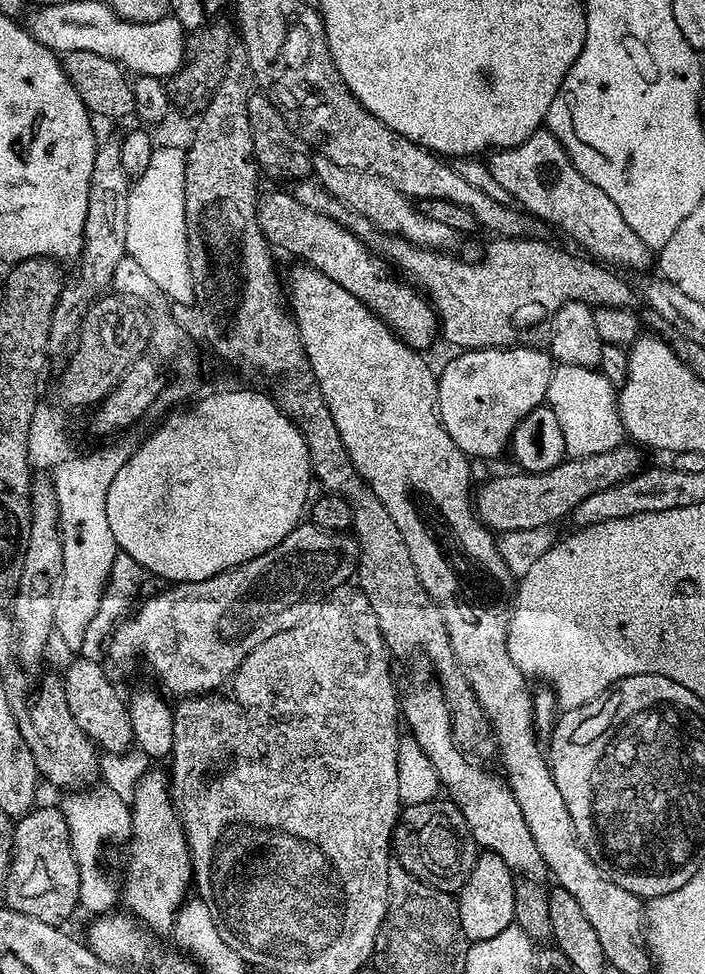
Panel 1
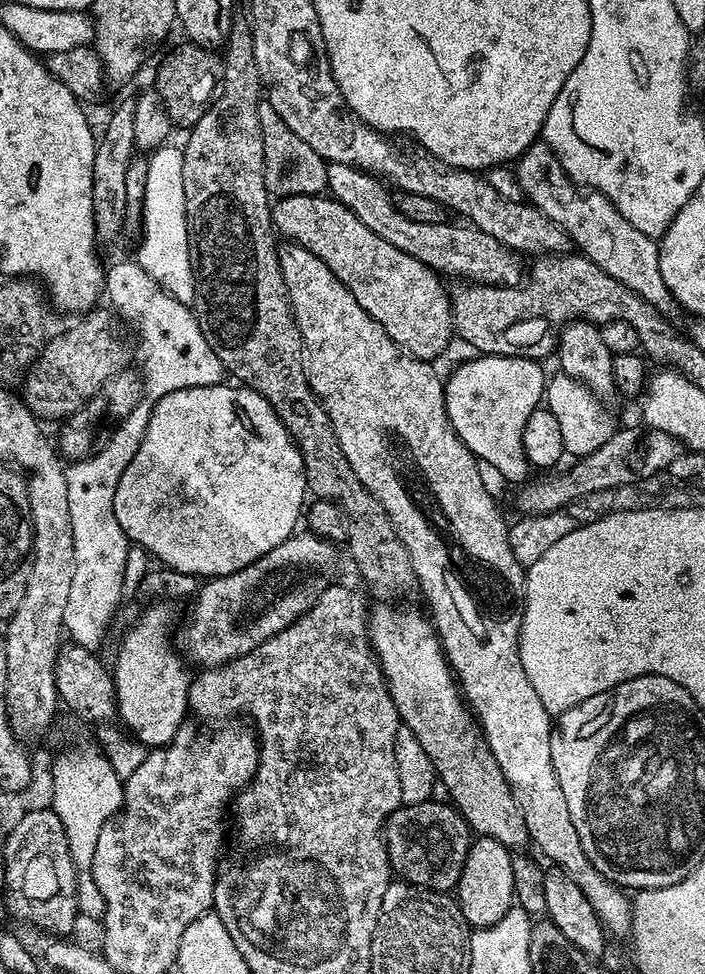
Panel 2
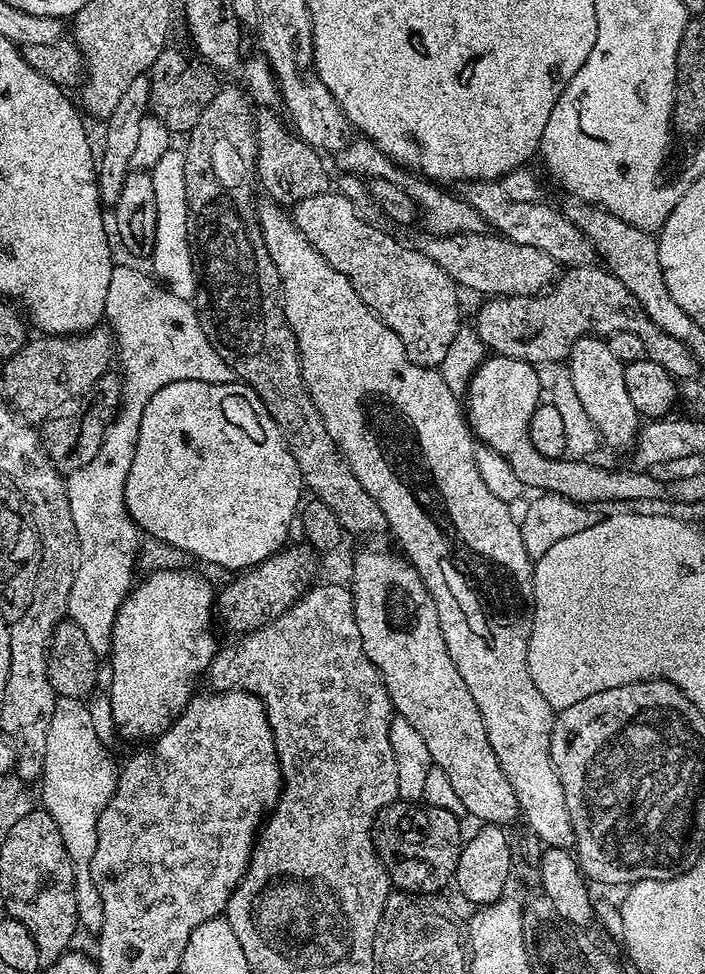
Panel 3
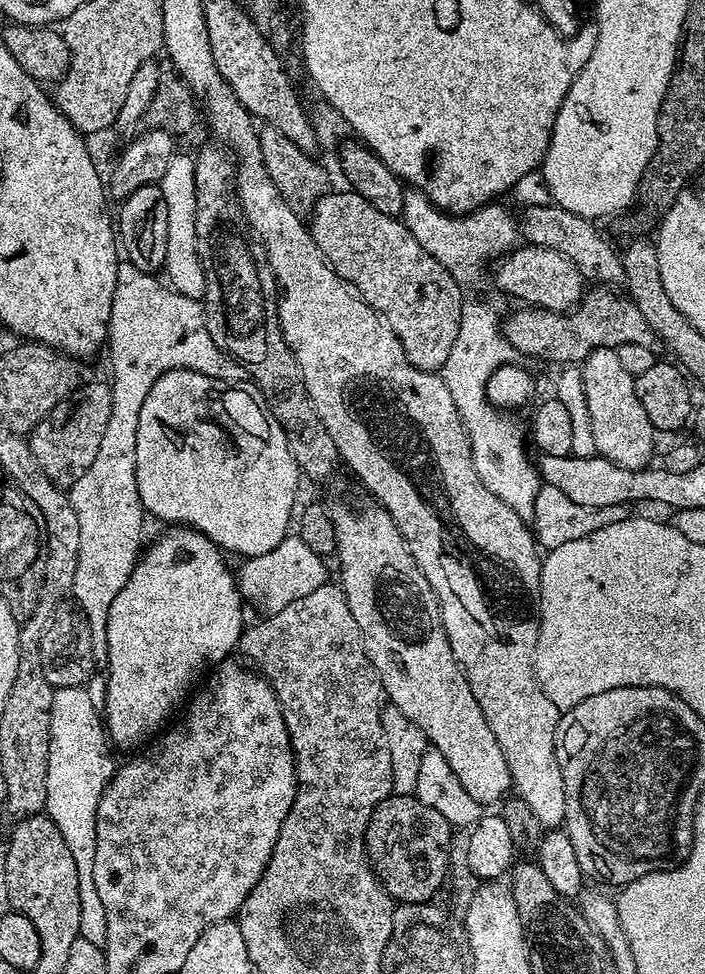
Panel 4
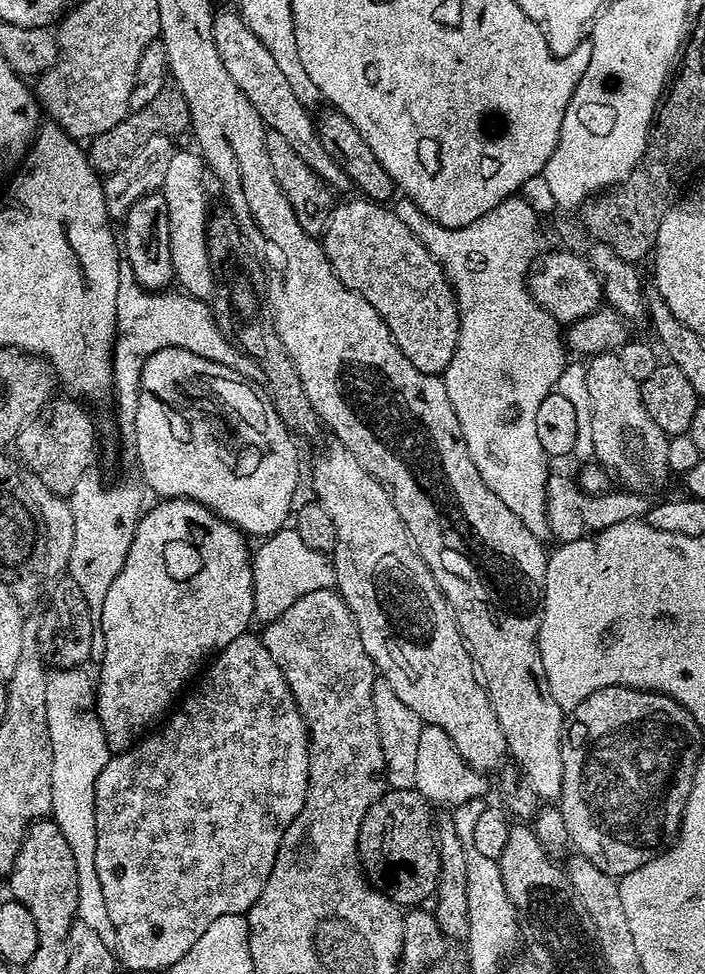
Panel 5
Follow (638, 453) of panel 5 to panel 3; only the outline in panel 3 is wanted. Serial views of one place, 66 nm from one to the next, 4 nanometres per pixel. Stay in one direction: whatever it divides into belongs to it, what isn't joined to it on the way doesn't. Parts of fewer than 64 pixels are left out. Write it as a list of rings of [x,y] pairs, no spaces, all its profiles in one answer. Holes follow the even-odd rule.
[[[583,336],[581,340],[574,342],[566,361],[566,375],[574,386],[574,394],[578,394],[578,402],[582,402],[586,414],[590,414],[590,422],[594,422],[601,441],[612,448],[627,449],[642,427],[642,417],[638,410],[634,410],[634,402],[630,400],[630,393],[626,390],[624,366],[613,355],[607,339]]]

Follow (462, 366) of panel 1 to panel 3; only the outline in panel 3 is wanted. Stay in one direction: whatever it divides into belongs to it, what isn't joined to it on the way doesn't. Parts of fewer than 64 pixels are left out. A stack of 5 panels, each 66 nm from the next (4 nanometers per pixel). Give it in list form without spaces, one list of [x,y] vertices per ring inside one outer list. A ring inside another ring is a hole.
[[[498,355],[487,357],[472,376],[466,393],[466,420],[473,435],[485,447],[506,458],[514,476],[525,489],[558,493],[585,506],[610,500],[638,502],[654,499],[660,492],[661,481],[658,478],[657,481],[649,471],[633,468],[610,470],[594,466],[593,461],[582,458],[546,458],[535,449],[530,439],[530,418],[542,400],[537,372],[533,365],[518,359]]]

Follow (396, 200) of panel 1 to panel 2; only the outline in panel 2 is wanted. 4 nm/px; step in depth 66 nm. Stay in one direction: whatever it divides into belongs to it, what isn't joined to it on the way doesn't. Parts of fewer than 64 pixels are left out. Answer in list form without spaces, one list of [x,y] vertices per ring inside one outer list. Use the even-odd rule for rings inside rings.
[[[328,164],[327,191],[333,200],[347,206],[358,222],[362,222],[362,226],[370,226],[378,238],[386,238],[390,246],[398,246],[398,250],[410,254],[410,258],[418,258],[418,262],[430,266],[435,272],[460,276],[456,278],[464,282],[501,286],[515,285],[521,279],[521,257],[498,242],[498,238],[490,238],[490,234],[464,222],[410,222],[410,218],[398,210],[393,193],[386,187],[385,181],[371,172],[351,168],[349,164]]]

